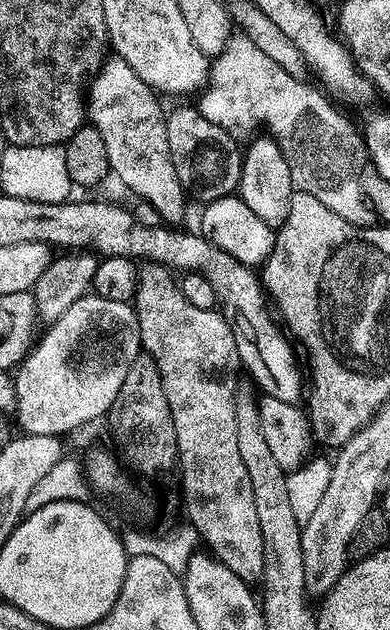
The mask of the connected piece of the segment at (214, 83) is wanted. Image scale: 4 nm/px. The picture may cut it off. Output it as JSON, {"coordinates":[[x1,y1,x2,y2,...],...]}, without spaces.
{"coordinates":[[245,34,231,35,225,52,213,57,208,83,201,93,198,111,220,130,239,142,253,128,263,124,269,139,275,140,288,162,288,174,295,189,312,194,328,210,340,214,357,228,373,228,374,209,362,195,362,171,368,163,366,144,359,125,354,125,332,103,326,92,313,83,297,81,250,41]]}

